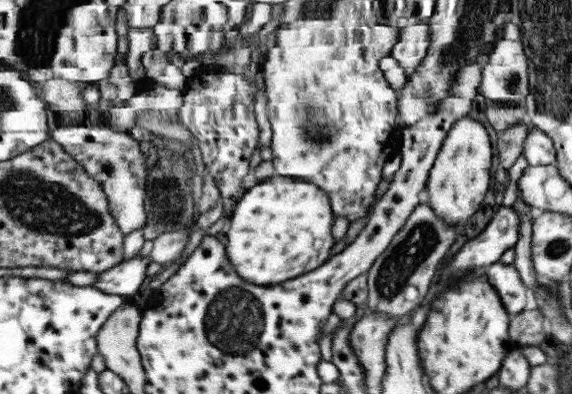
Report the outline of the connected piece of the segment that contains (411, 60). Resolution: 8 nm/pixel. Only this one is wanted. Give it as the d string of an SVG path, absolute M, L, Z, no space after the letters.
M428 23L411 25L401 29L400 41L396 43L391 56L399 59L400 65L411 77L428 55L431 40L431 27Z

